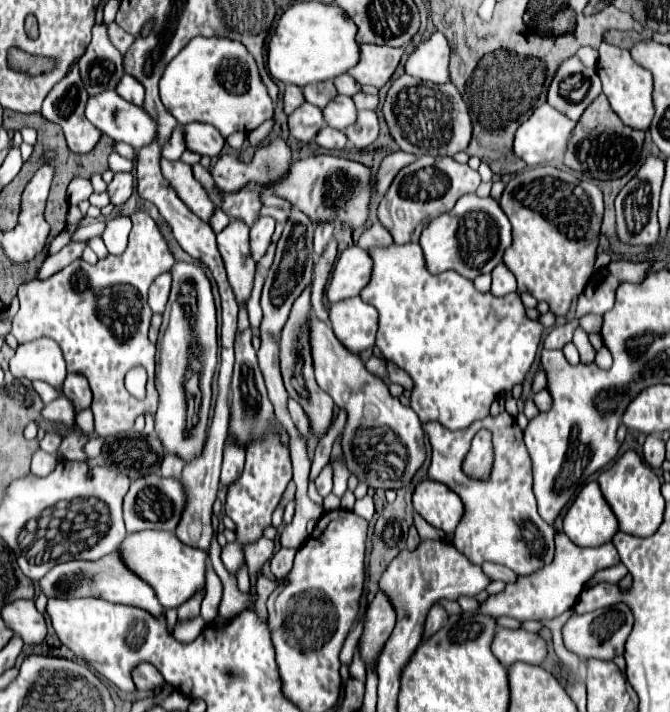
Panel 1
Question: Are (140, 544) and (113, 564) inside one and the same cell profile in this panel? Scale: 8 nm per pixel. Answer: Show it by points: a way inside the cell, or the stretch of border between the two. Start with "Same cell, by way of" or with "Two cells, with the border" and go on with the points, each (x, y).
Two cells, with the border (119, 549), (123, 559), (126, 561), (127, 567), (139, 575), (141, 579), (150, 583), (151, 587), (155, 590), (156, 598), (159, 599)

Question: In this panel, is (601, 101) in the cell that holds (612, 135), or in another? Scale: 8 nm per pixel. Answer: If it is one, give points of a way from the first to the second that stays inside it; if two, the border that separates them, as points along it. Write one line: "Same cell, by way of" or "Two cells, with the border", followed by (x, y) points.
Same cell, by way of (603, 118)

